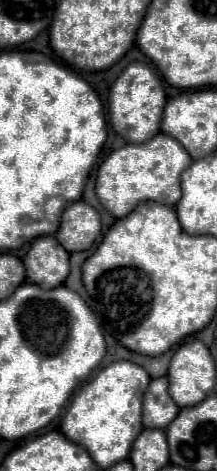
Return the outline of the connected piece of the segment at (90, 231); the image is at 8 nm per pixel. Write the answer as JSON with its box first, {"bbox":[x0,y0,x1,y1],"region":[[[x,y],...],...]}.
{"bbox":[56,201,101,251],"region":[[[76,201],[64,209],[60,229],[56,231],[58,243],[66,251],[86,251],[101,236],[100,215],[84,201]]]}

